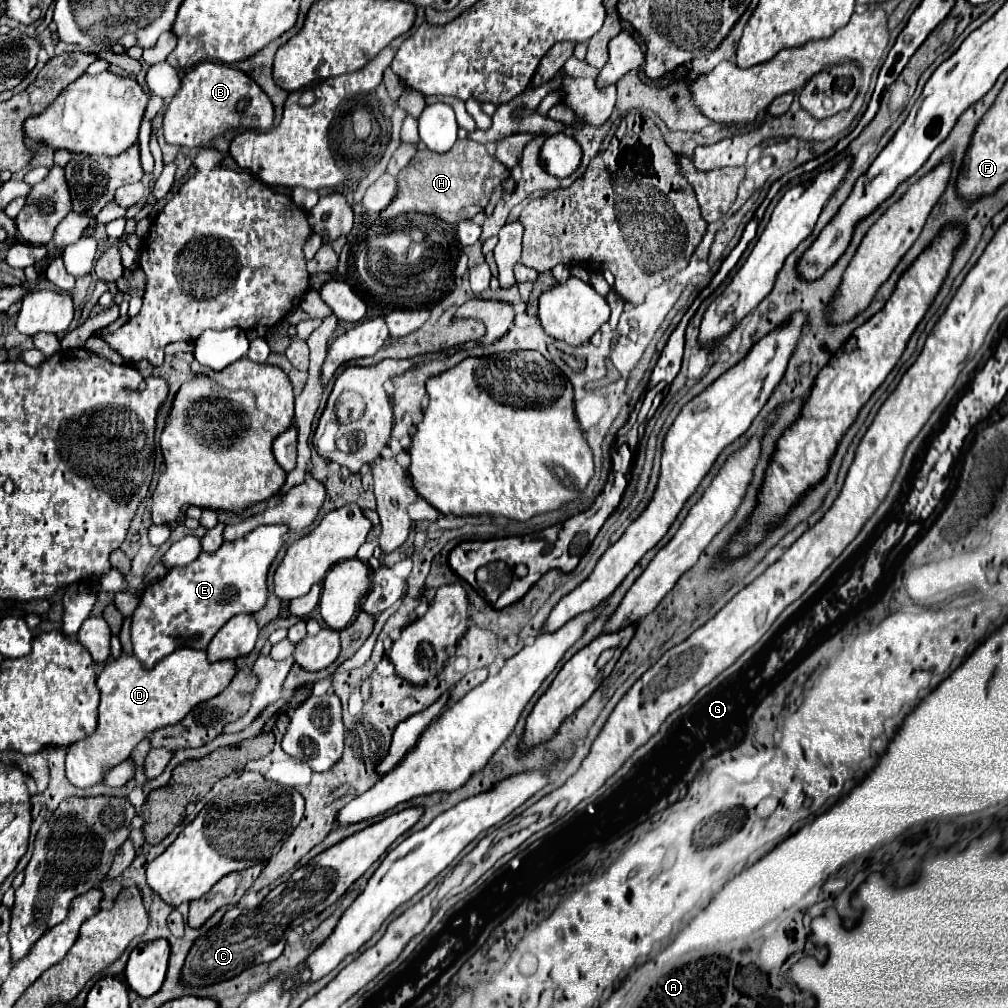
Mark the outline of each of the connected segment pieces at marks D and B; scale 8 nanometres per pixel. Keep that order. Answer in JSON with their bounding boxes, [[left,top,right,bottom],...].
[[65,647,237,787],[163,61,273,147]]

